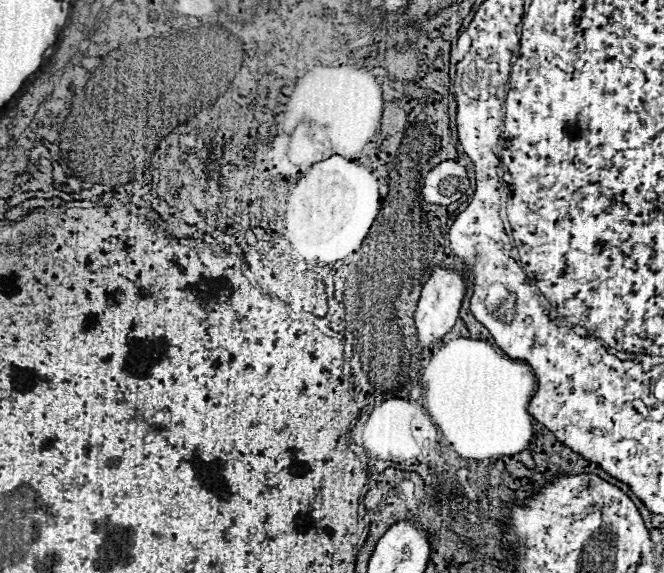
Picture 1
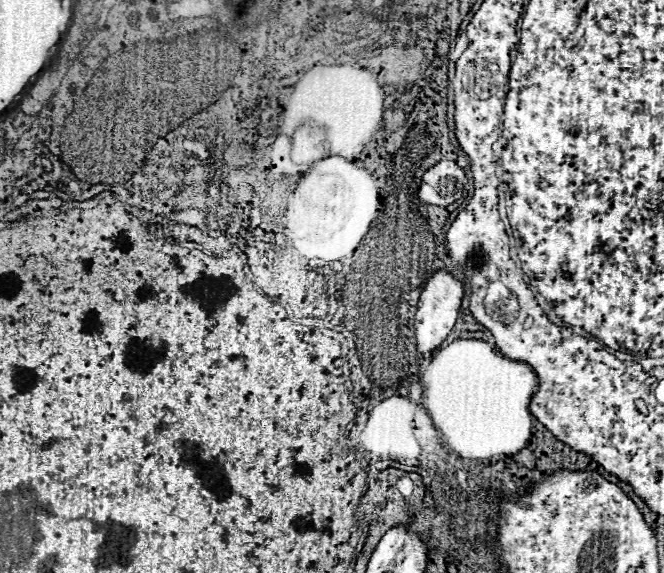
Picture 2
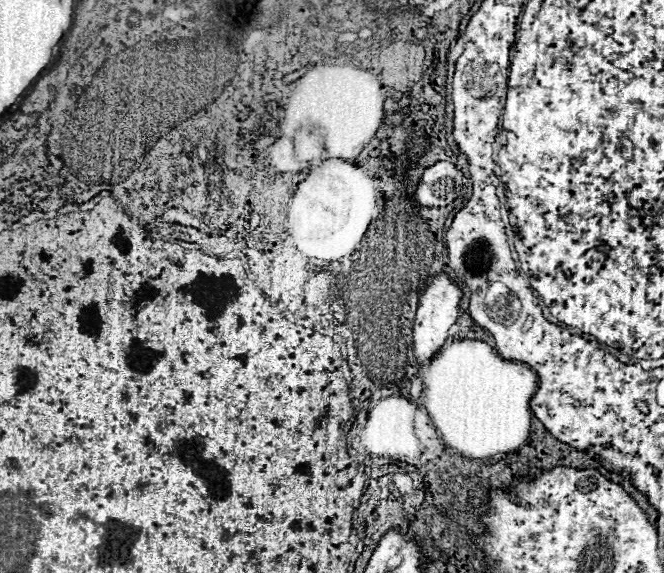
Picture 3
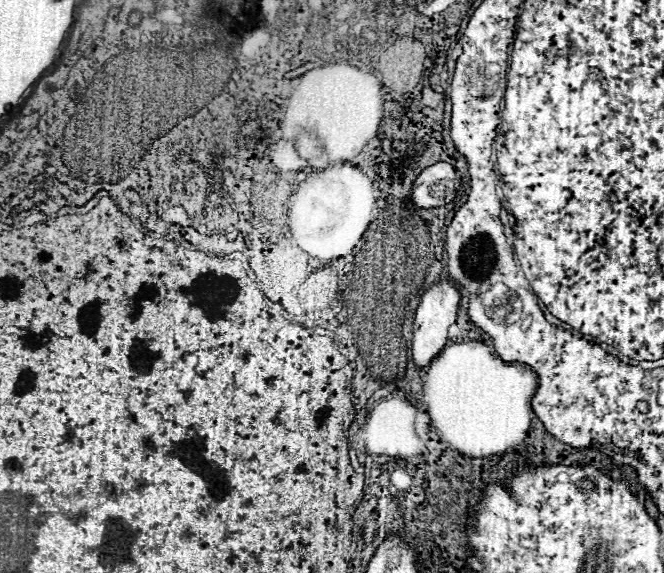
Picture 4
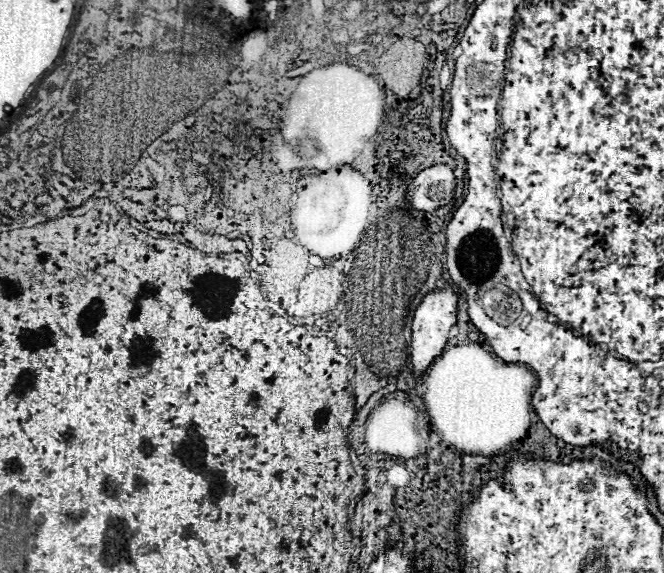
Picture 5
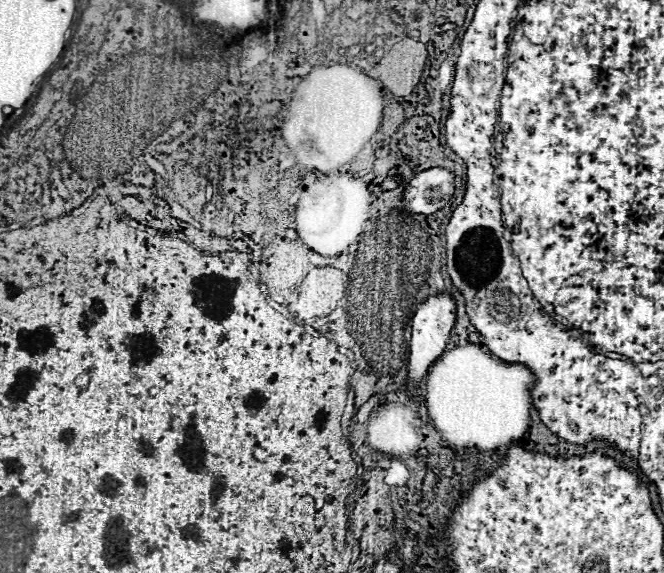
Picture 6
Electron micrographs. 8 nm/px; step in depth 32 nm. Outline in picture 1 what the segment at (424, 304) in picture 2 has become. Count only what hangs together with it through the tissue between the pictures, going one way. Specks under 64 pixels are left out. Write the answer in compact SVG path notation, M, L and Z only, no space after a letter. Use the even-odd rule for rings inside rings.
M436 266L432 270L428 282L424 284L424 290L422 290L422 296L418 300L416 314L414 314L416 328L418 328L418 340L420 340L422 348L428 348L430 344L440 342L442 336L454 326L464 294L466 294L466 280L460 272L456 272L448 266Z

